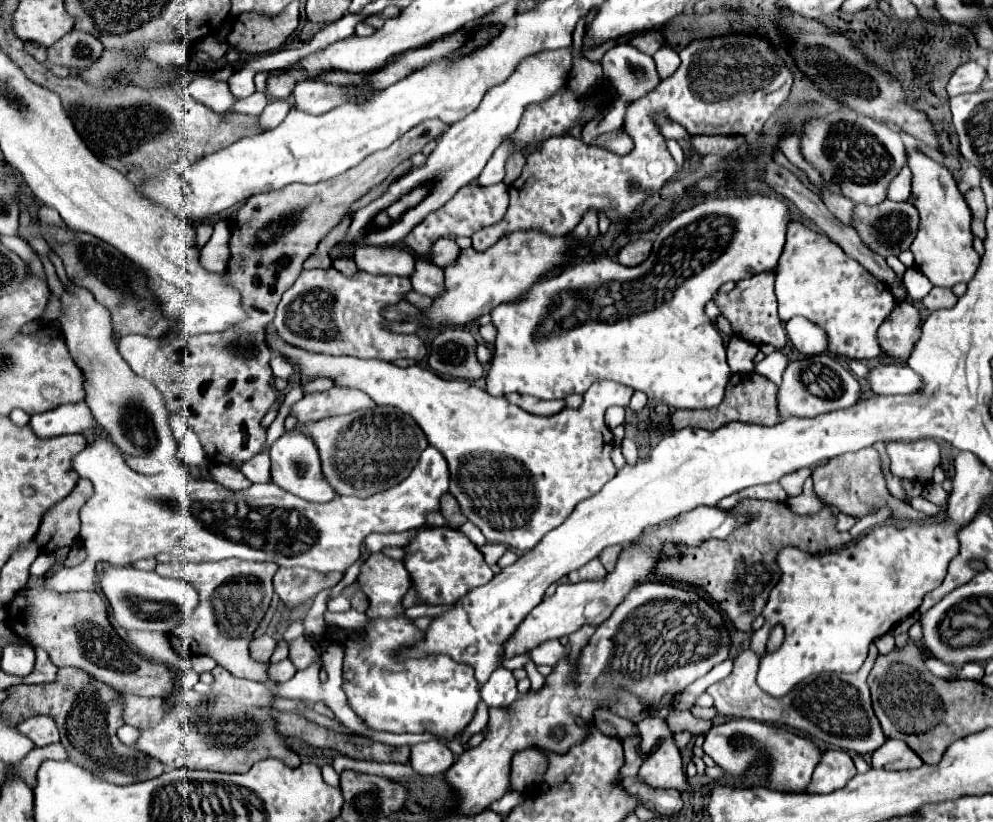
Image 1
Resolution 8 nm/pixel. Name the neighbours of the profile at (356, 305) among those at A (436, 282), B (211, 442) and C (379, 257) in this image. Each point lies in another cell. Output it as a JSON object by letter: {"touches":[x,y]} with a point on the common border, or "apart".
{"A":{"touches":[410,283]},"B":{"touches":[281,298]},"C":{"touches":[383,273]}}

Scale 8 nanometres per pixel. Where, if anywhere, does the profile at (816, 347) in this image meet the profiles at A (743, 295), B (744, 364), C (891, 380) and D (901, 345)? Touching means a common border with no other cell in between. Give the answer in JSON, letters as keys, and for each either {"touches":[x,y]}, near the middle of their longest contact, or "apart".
{"A":{"touches":[786,333]},"B":"apart","C":"apart","D":"apart"}

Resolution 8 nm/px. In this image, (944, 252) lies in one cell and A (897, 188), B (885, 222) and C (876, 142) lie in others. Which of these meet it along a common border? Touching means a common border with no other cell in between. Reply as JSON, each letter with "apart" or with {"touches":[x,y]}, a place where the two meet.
{"A":{"touches":[911,178]},"B":{"touches":[917,226]},"C":{"touches":[907,156]}}

